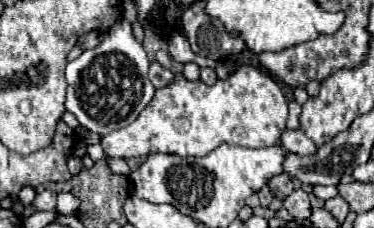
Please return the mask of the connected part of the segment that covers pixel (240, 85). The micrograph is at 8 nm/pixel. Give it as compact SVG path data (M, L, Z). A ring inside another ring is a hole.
M241 66L227 80L219 80L213 86L203 84L201 80L189 82L181 74L175 74L175 82L171 86L159 88L147 108L137 116L133 124L111 132L101 138L101 146L111 158L131 158L145 154L179 154L179 156L207 156L207 152L215 150L221 144L241 146L241 148L267 148L269 144L279 142L285 122L287 122L287 100L279 88L279 84L265 72L253 66Z

